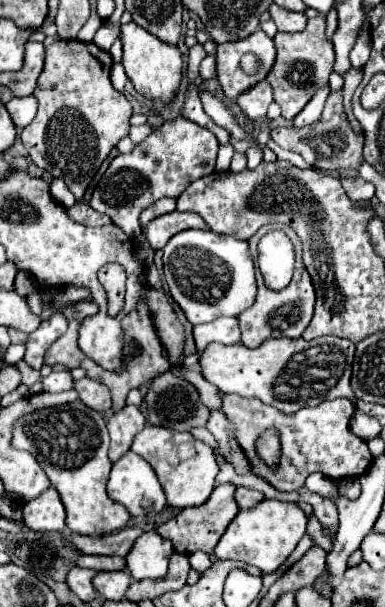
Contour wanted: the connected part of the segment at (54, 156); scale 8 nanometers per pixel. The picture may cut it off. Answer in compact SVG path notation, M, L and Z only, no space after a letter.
M57 41L45 49L45 67L39 75L35 99L39 103L37 117L21 133L21 143L29 157L53 177L65 181L77 201L99 171L109 151L129 135L131 105L123 93L115 91L109 81L109 53L93 43Z

